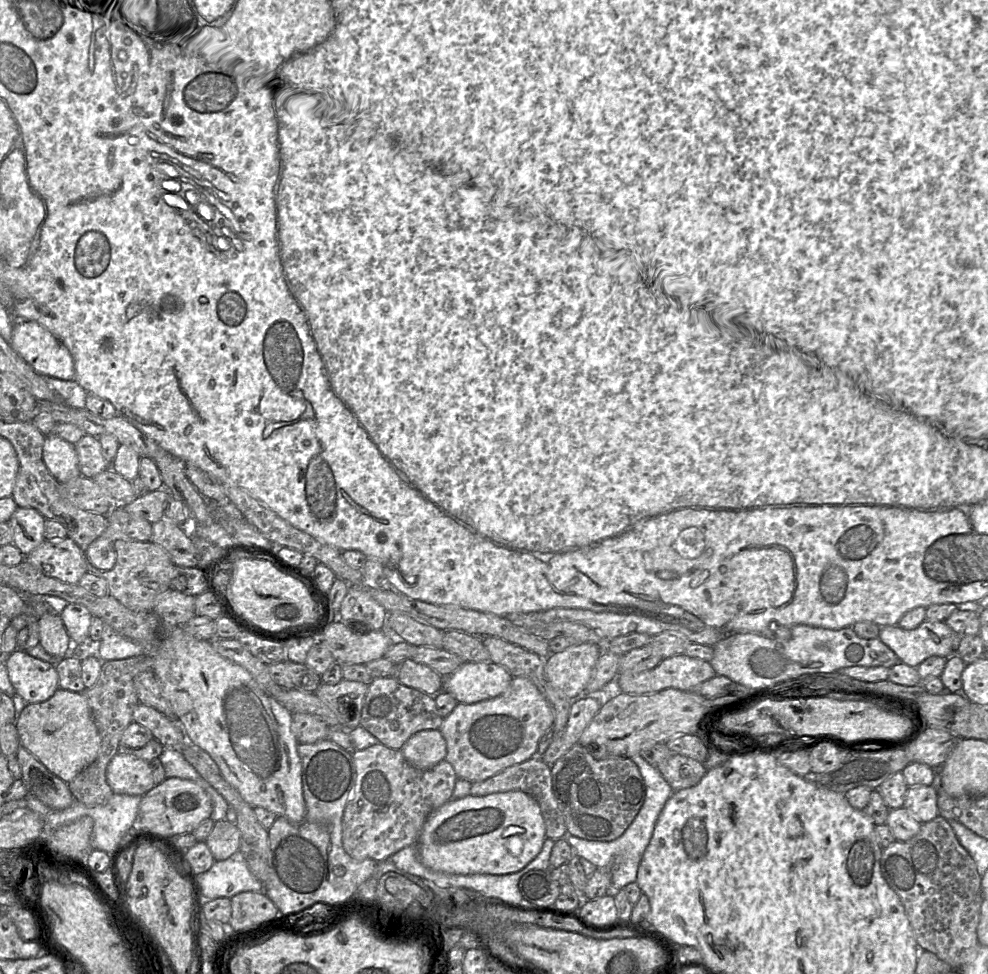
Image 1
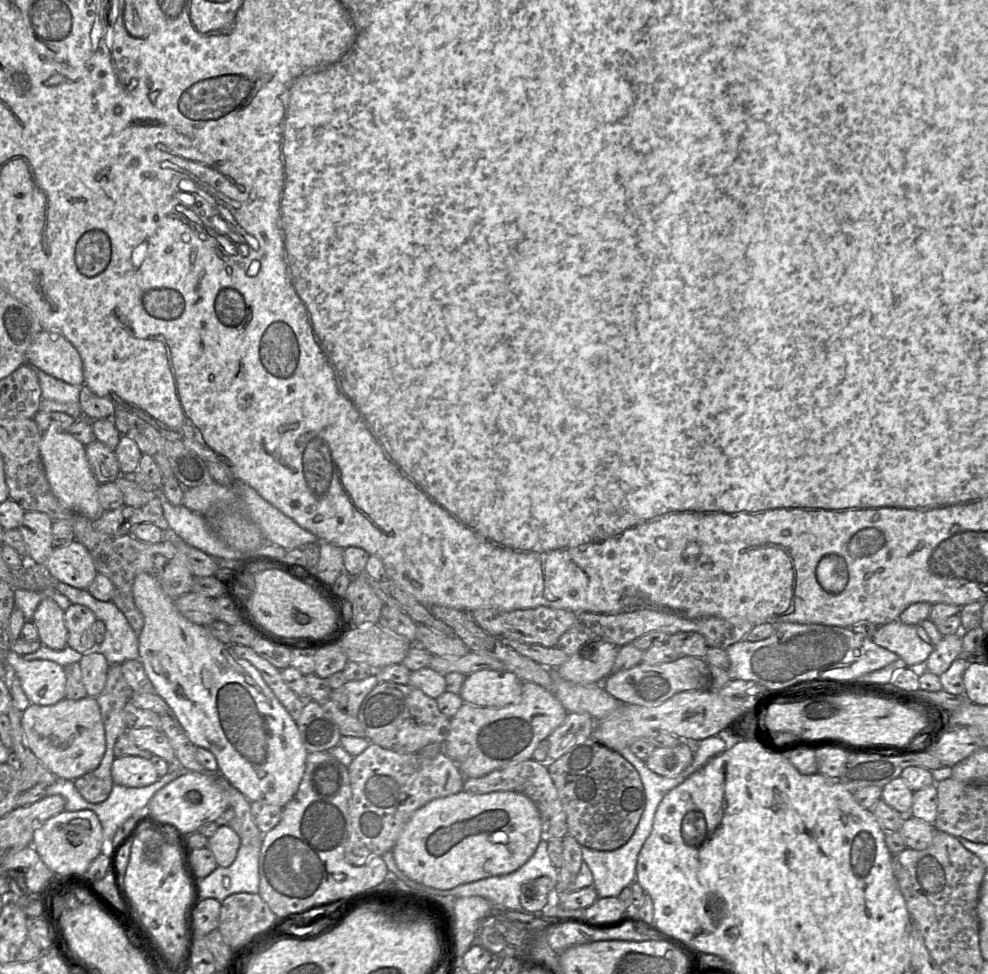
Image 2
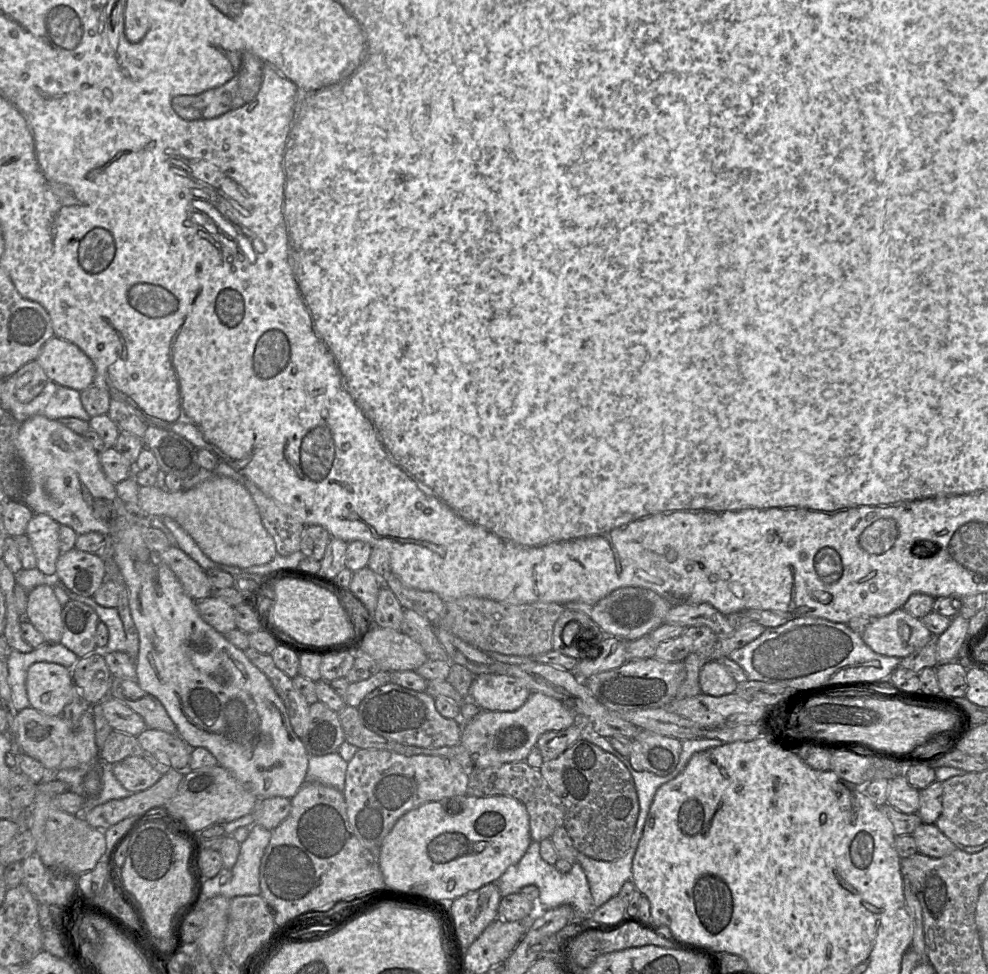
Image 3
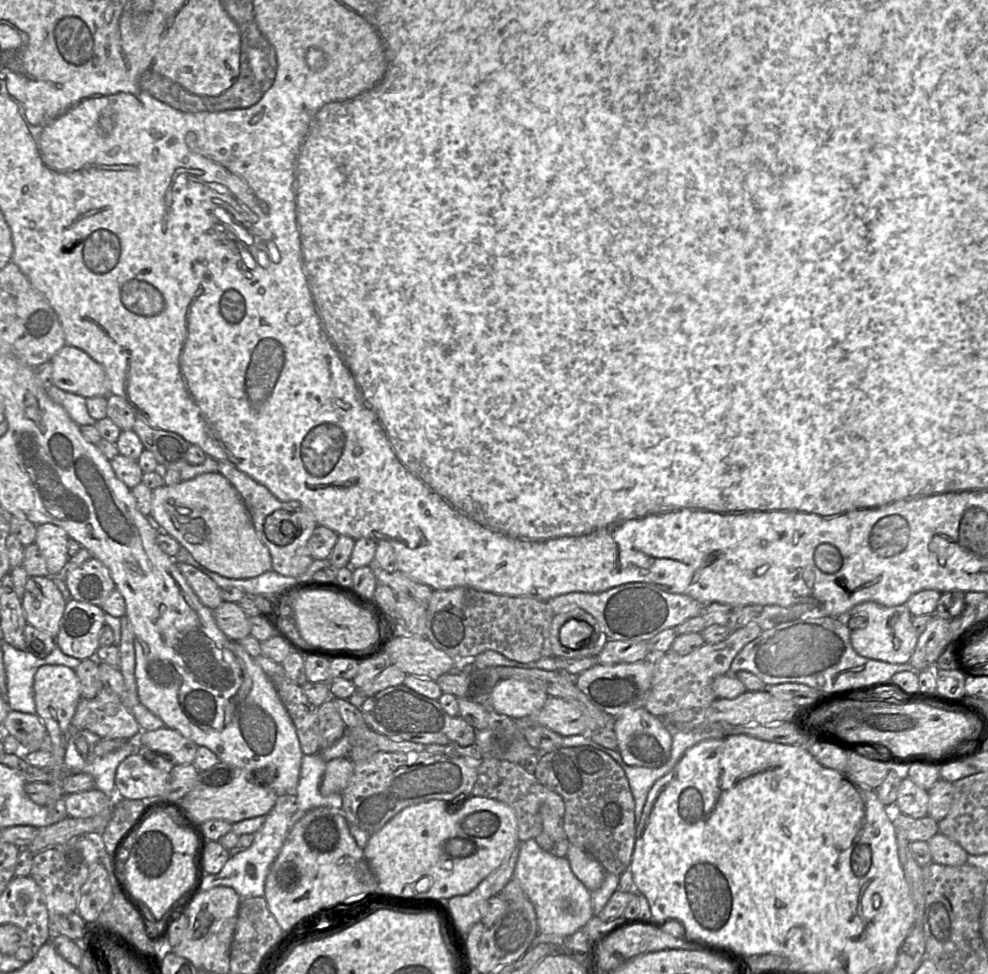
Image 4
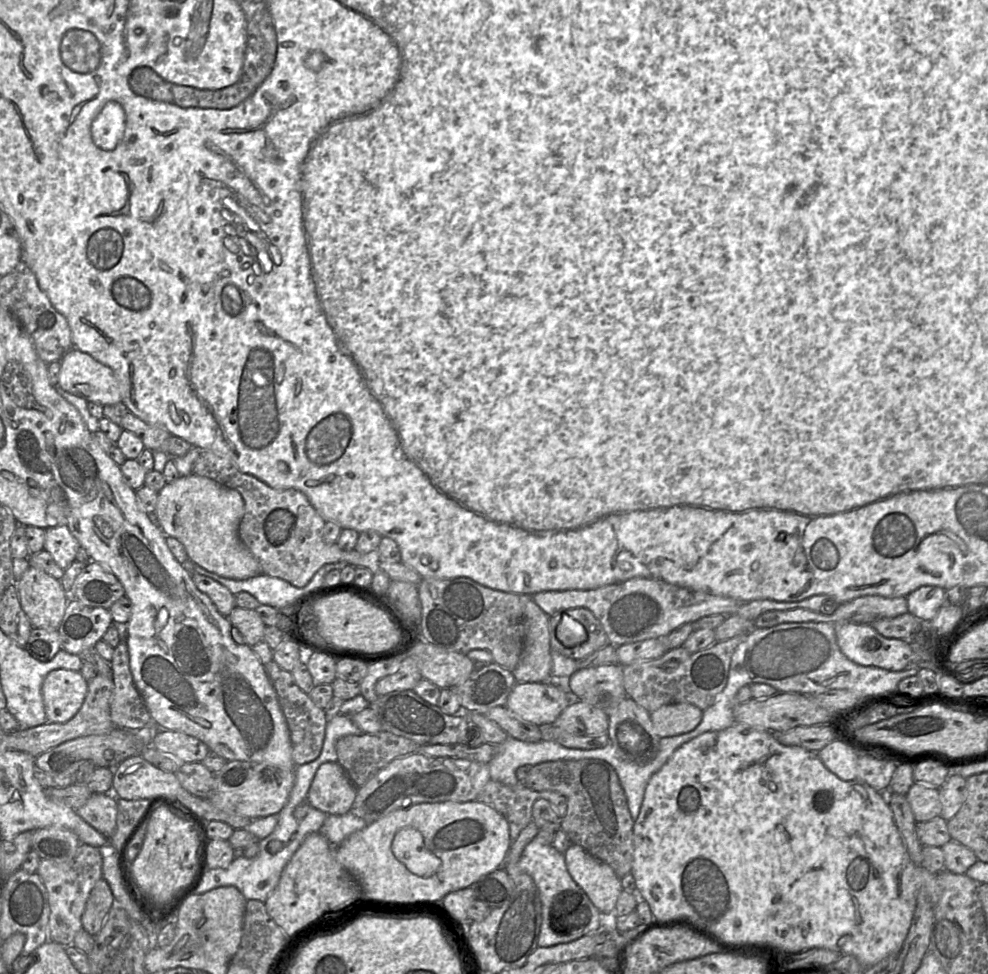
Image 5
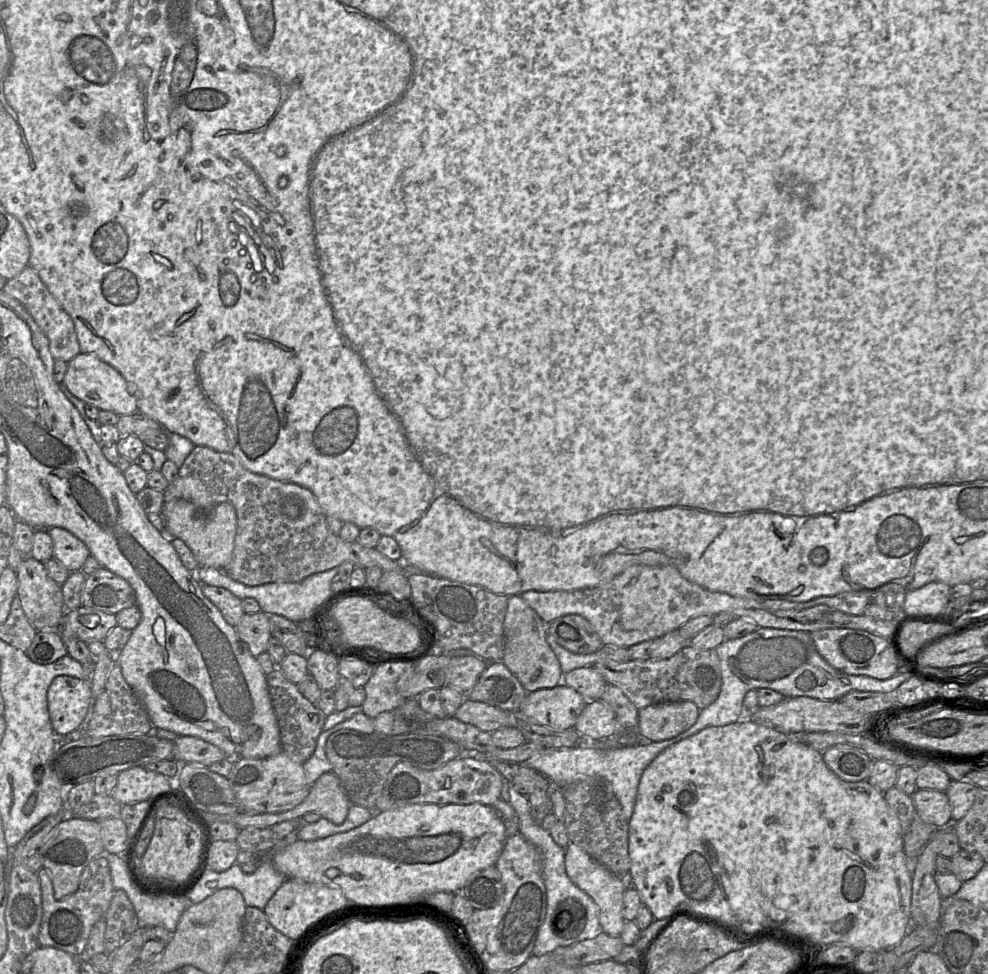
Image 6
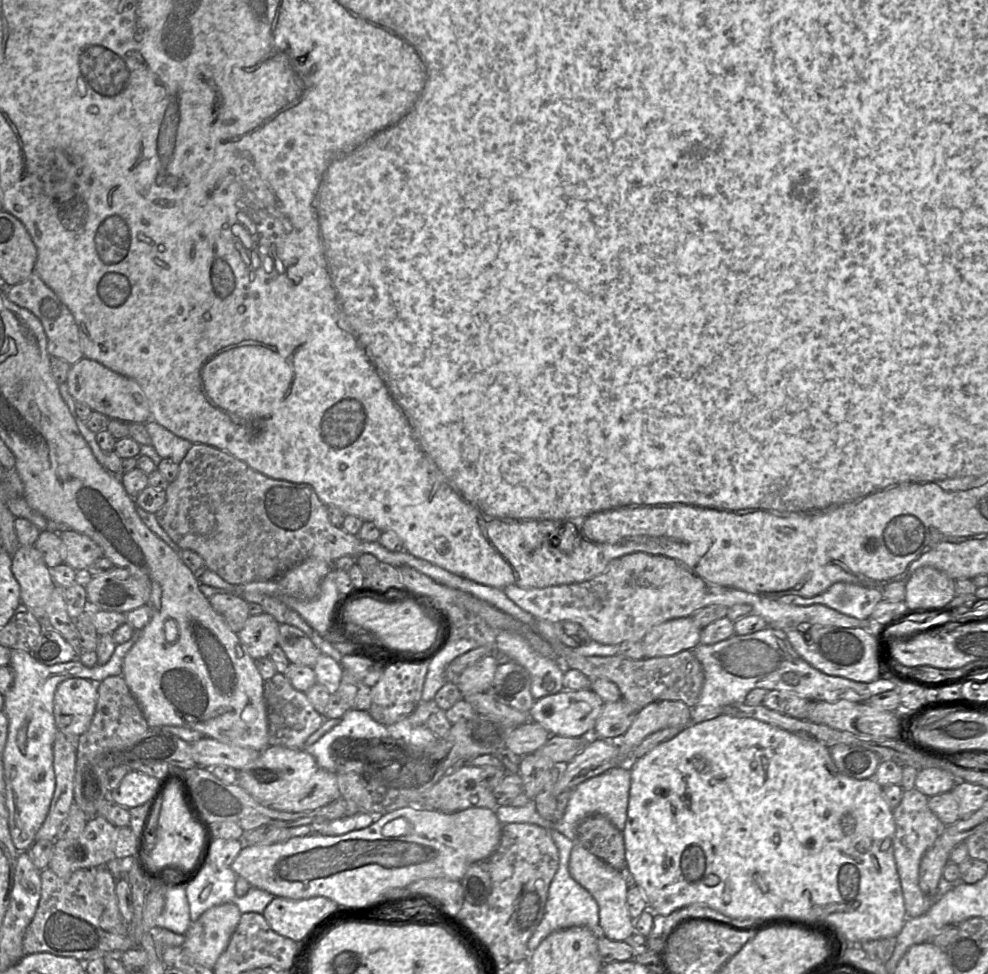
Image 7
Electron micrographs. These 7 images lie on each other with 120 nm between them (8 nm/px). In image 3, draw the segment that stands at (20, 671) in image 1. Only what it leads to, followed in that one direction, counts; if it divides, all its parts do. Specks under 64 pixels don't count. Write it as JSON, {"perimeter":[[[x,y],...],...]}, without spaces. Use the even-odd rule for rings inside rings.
{"perimeter":[[[36,662],[27,671],[25,685],[30,706],[55,717],[62,715],[74,681],[70,669],[56,663]]]}

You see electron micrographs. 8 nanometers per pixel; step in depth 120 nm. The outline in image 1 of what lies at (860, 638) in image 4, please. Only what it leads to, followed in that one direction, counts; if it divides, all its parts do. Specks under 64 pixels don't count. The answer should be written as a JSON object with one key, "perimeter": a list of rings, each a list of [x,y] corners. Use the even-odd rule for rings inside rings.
{"perimeter":[[[925,619],[915,629],[904,629],[899,625],[881,627],[879,639],[897,655],[901,663],[916,668],[931,656],[948,658],[957,654],[959,636],[961,635],[956,634],[945,621]]]}

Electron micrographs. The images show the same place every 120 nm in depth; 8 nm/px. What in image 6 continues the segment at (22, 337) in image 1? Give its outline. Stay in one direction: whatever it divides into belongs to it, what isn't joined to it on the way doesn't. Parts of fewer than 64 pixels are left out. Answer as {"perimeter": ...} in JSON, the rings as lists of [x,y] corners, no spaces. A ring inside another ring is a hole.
{"perimeter":[[[80,352],[70,360],[63,383],[75,397],[100,410],[111,411],[119,416],[138,412],[136,399],[129,392],[127,381],[121,373],[94,354]]]}

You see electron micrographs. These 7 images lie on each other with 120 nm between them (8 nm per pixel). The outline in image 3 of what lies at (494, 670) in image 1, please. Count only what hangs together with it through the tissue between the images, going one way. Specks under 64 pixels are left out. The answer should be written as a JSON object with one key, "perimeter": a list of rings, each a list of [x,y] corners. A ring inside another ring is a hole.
{"perimeter":[[[501,674],[475,676],[470,686],[470,701],[481,710],[512,712],[529,698],[531,691],[519,679]]]}

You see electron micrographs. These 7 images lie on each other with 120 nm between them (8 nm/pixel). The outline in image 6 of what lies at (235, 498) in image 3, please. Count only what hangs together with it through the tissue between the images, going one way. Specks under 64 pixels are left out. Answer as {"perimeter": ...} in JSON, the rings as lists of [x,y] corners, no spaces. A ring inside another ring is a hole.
{"perimeter":[[[185,499],[165,502],[162,508],[167,536],[185,542],[191,549],[200,567],[223,570],[231,561],[237,529],[237,514],[229,502],[216,505],[207,513],[200,512],[197,507]]]}

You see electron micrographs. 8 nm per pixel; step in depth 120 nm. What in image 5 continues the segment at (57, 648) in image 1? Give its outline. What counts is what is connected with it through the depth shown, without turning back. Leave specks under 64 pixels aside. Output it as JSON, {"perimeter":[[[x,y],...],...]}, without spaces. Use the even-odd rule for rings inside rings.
{"perimeter":[[[30,566],[16,585],[21,608],[34,628],[58,629],[71,598],[61,582]]]}

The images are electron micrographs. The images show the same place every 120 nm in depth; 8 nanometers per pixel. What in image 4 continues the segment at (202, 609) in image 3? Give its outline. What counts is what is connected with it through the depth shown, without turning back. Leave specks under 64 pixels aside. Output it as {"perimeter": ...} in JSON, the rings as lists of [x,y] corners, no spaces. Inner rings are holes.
{"perimeter":[[[223,601],[212,611],[217,626],[231,640],[239,641],[250,635],[250,617],[238,603]]]}

